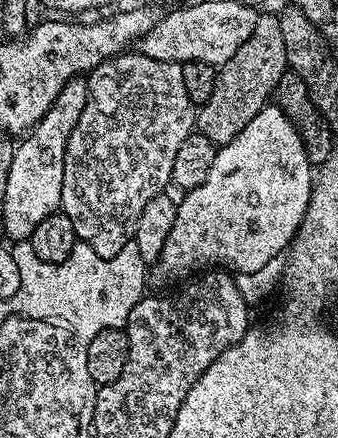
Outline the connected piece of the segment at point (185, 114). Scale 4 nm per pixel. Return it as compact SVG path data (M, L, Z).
M125 51L104 61L99 67L93 69L87 78L88 102L85 110L82 111L81 118L78 119L77 126L66 143L65 151L65 174L62 178L62 193L59 208L74 223L74 231L77 238L83 244L91 247L99 257L113 257L122 251L135 238L138 227L138 215L142 215L142 207L146 207L149 199L157 196L158 190L167 185L172 180L172 168L174 167L174 155L178 155L178 147L182 147L182 142L186 140L196 129L197 106L186 95L186 83L182 79L182 64L178 61L163 61L162 59L150 59L143 51Z

